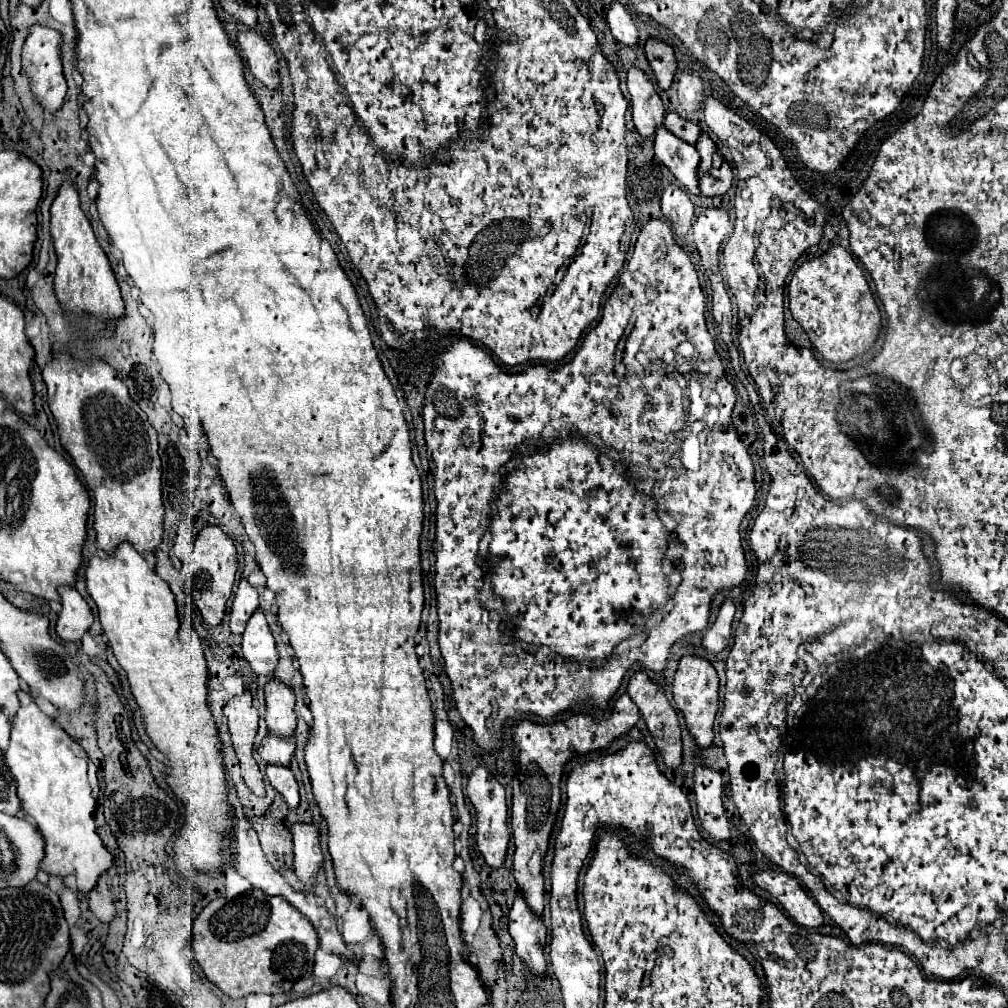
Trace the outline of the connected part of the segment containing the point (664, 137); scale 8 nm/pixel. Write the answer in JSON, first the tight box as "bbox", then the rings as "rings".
{"bbox":[655,126,701,194],"rings":[[[665,126],[655,132],[655,156],[661,164],[665,164],[671,174],[693,194],[701,194],[697,188],[697,166],[699,166],[699,152],[693,144],[679,140],[671,134]]]}

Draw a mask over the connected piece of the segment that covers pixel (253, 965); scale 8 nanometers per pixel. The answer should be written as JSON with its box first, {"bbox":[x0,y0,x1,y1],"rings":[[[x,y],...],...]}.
{"bbox":[193,890,319,998],"rings":[[[261,890],[245,892],[237,898],[215,898],[193,920],[193,954],[199,962],[205,978],[223,990],[229,998],[243,998],[247,994],[275,994],[291,990],[291,984],[311,974],[313,954],[319,946],[317,934],[311,922],[299,914],[289,902],[279,896],[269,896]]]}

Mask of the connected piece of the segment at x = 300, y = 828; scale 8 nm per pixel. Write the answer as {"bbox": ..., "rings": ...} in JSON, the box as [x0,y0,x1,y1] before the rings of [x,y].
{"bbox":[293,824,323,884],"rings":[[[295,824],[293,834],[293,870],[305,884],[315,884],[315,878],[323,866],[323,854],[319,848],[319,830],[313,824]]]}

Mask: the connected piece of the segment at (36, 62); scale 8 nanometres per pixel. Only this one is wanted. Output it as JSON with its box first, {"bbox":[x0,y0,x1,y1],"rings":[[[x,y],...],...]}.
{"bbox":[23,24,67,112],"rings":[[[33,24],[29,26],[29,36],[23,46],[23,68],[33,80],[31,90],[47,112],[59,110],[67,92],[67,82],[65,82],[63,64],[61,64],[61,44],[63,44],[63,38],[57,30],[41,26],[41,24]]]}

